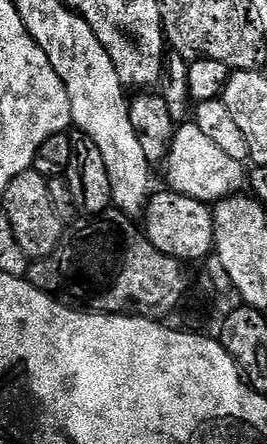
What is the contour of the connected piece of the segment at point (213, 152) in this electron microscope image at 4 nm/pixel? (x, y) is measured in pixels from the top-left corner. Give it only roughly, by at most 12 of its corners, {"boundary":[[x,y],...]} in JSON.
{"boundary":[[182,122],[164,161],[169,191],[213,205],[243,187],[228,158]]}

